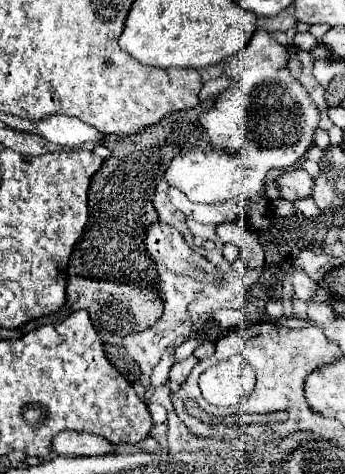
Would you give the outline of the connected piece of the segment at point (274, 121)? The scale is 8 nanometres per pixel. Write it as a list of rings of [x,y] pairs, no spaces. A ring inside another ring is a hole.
[[[256,29],[250,43],[226,63],[226,75],[236,79],[236,85],[220,93],[214,107],[210,111],[204,111],[200,116],[200,124],[210,139],[210,149],[192,149],[188,153],[176,155],[168,171],[164,173],[166,181],[172,187],[180,189],[194,203],[218,203],[232,197],[246,199],[246,217],[248,225],[254,231],[270,227],[270,199],[264,193],[266,173],[272,167],[290,167],[306,153],[308,145],[312,143],[312,135],[314,129],[318,127],[318,117],[320,117],[306,89],[292,79],[286,61],[288,61],[288,49],[280,45],[266,29]]]

